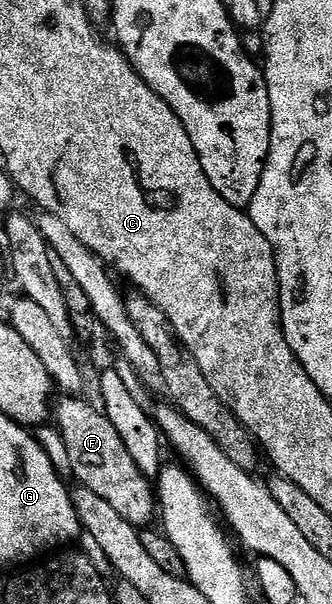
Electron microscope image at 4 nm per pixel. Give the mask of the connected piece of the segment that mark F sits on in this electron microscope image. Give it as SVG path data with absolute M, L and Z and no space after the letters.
M64 396L54 406L54 422L60 425L60 438L64 441L64 450L68 453L68 462L72 465L72 474L79 485L90 488L122 520L132 526L144 528L154 518L154 503L157 501L153 483L139 471L129 449L118 436L117 429L111 424L99 405L91 406L80 396Z

